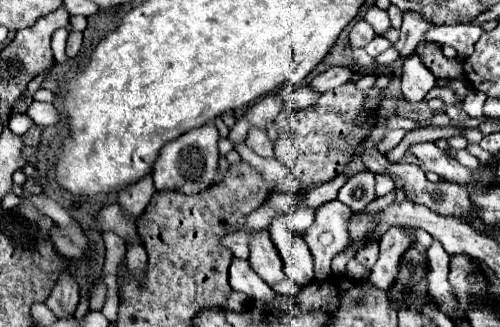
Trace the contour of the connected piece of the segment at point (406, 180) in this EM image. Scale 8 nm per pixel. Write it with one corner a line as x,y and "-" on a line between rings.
360,146
360,156
362,156
362,162
366,164
366,168
370,168
370,170
374,170
374,172
380,172
380,174
382,174
382,172
388,172
388,174
394,178
396,188
404,190
406,198
412,200
412,202
416,202
416,204
424,204
424,206
428,206
430,210
434,210
434,212
438,212
438,214
456,216
456,218
470,210
468,190
462,188
462,186
458,186
458,184
452,184
452,182
436,182
436,184
432,184
432,182
428,182
428,180
424,178
424,170
422,170
420,166
416,166
416,164
404,164
404,162
388,164
382,154
378,154
376,150
364,150
362,146

